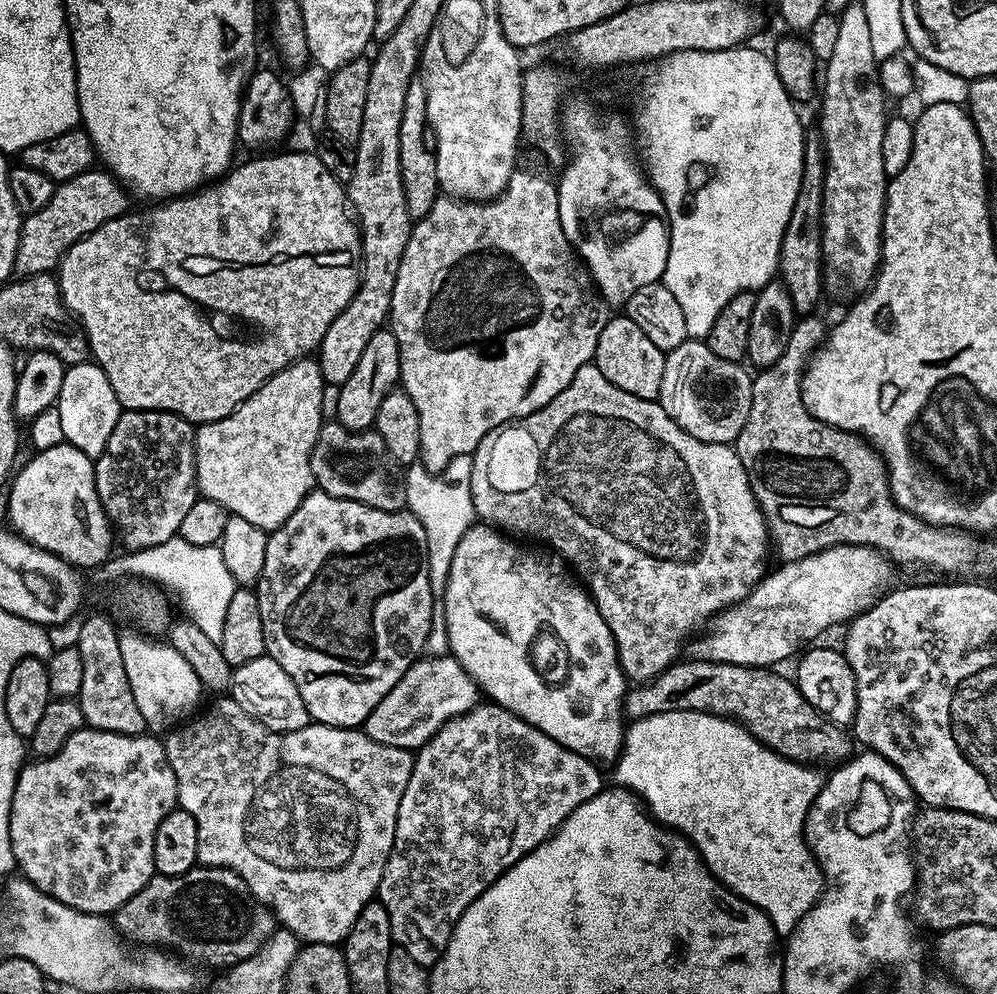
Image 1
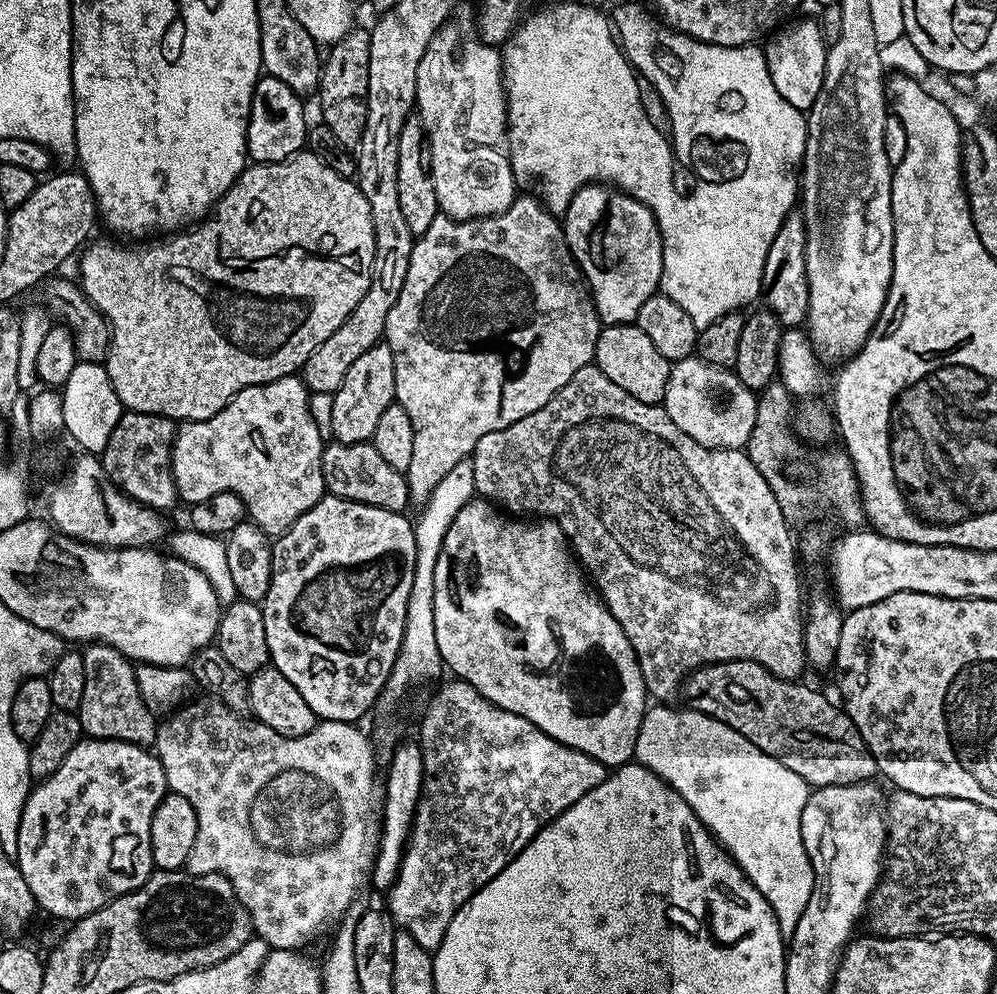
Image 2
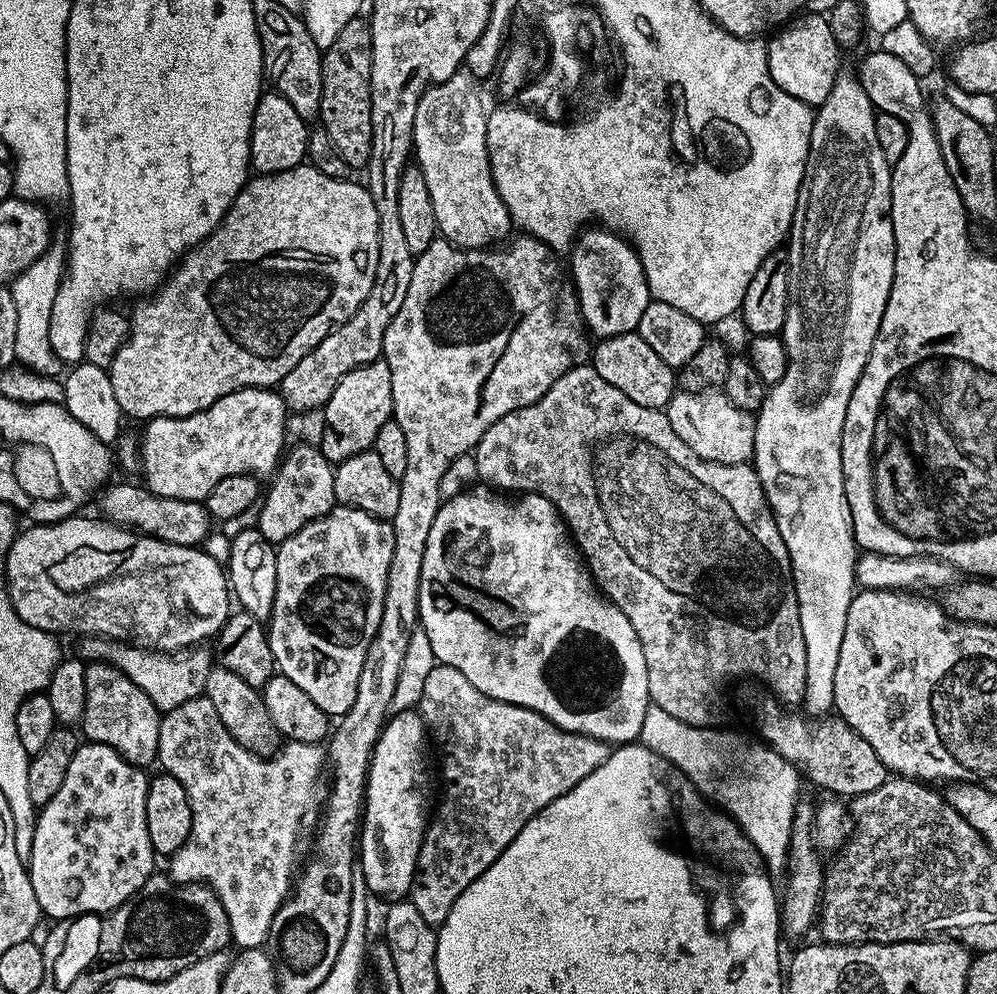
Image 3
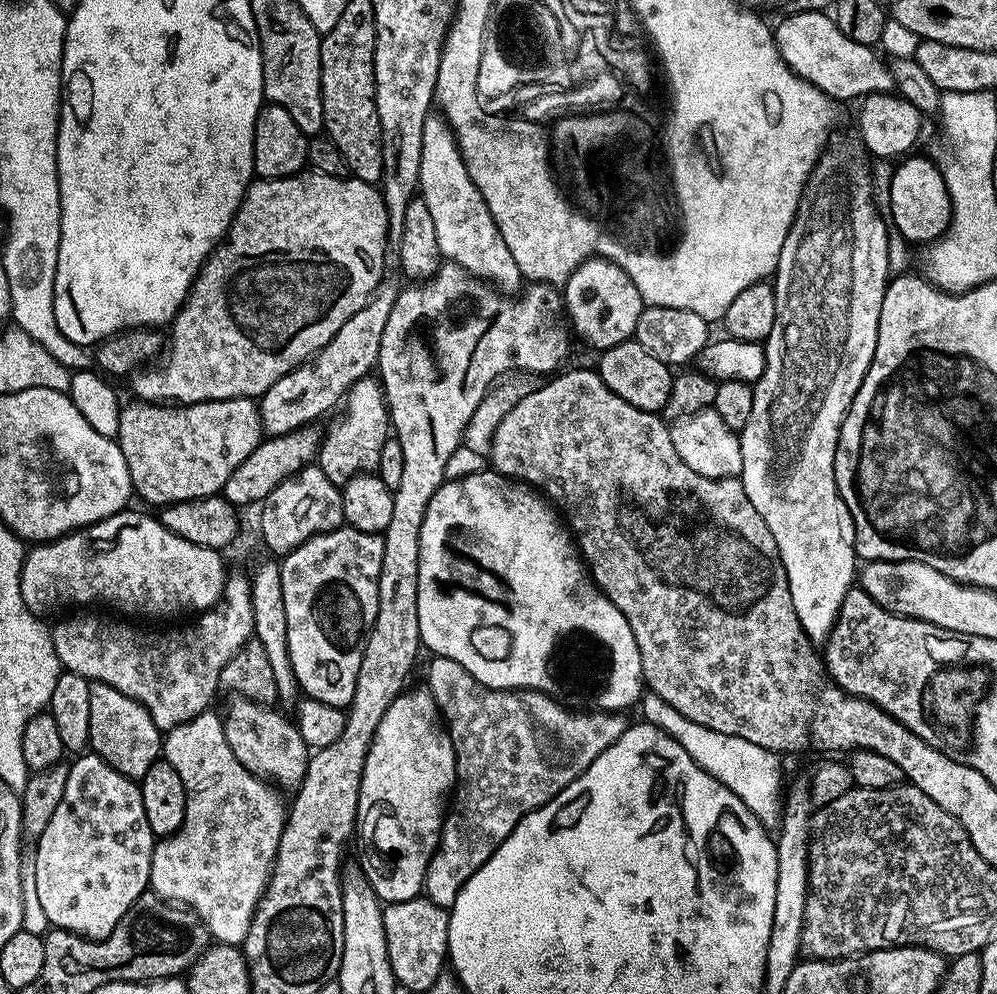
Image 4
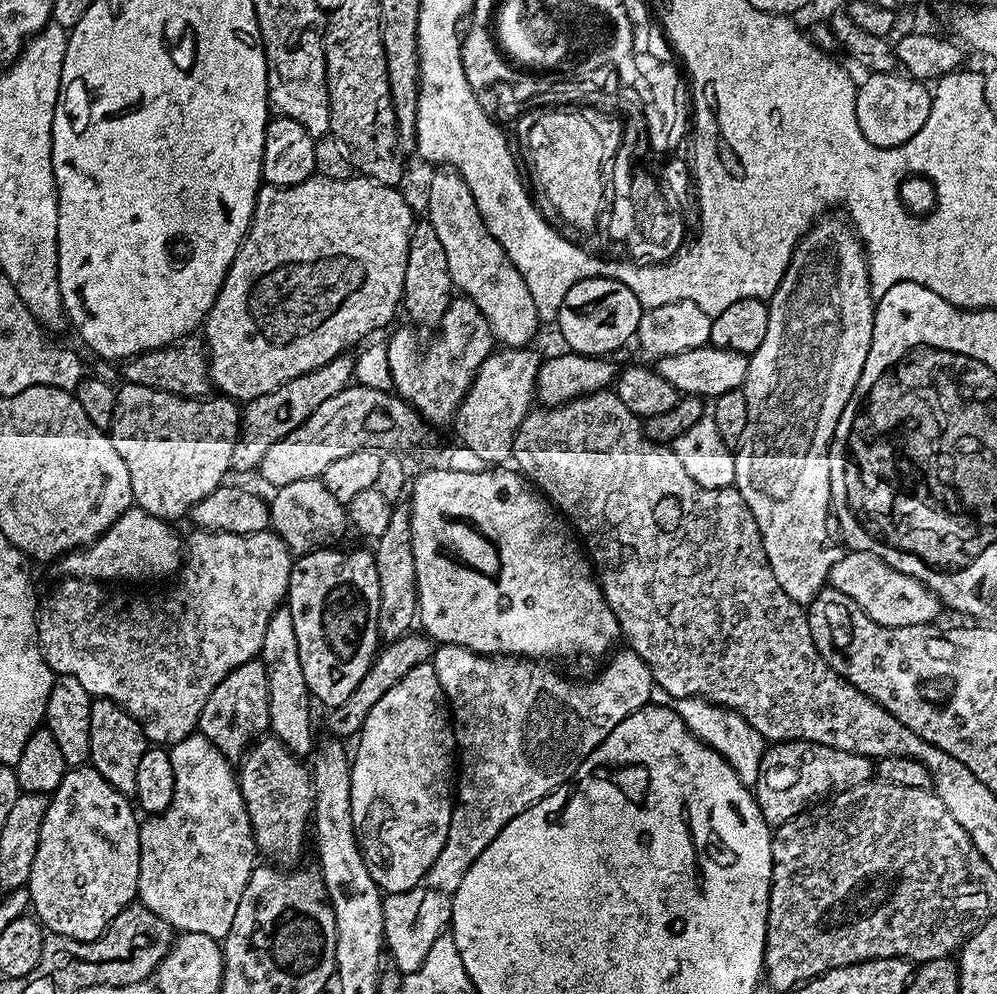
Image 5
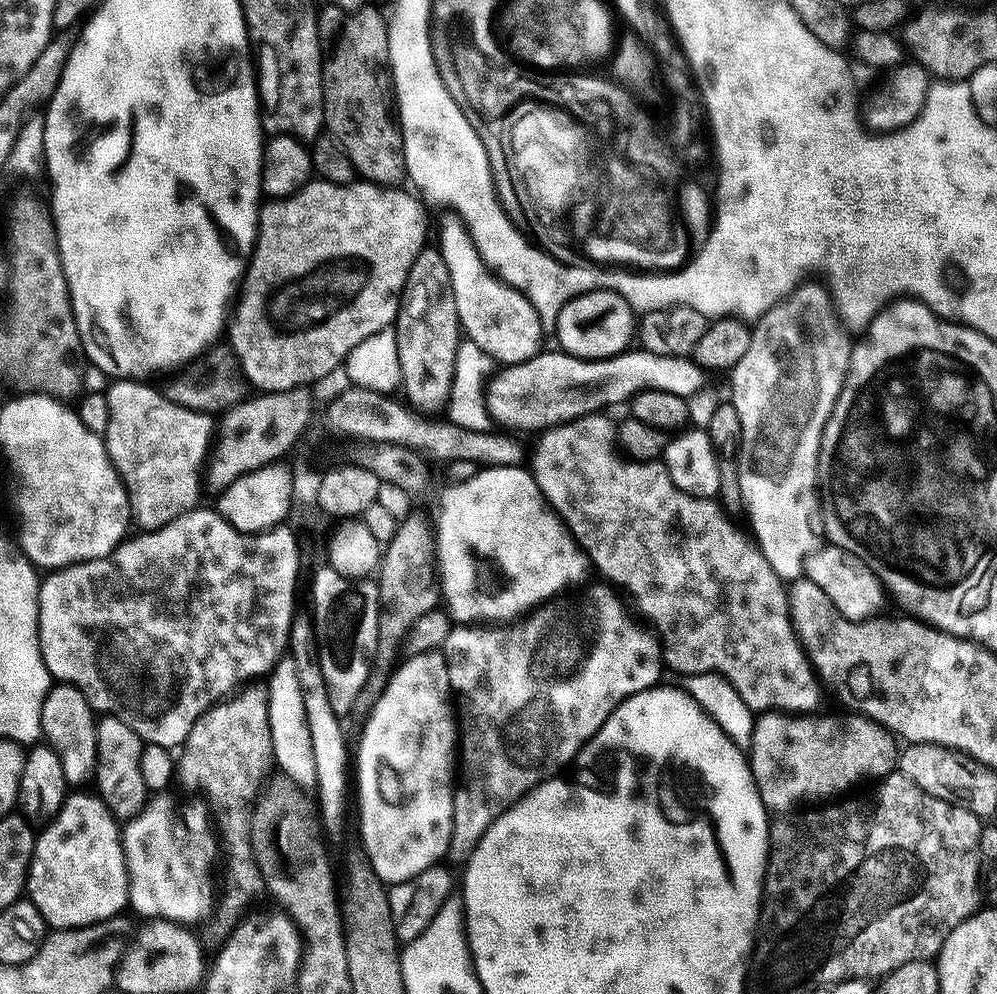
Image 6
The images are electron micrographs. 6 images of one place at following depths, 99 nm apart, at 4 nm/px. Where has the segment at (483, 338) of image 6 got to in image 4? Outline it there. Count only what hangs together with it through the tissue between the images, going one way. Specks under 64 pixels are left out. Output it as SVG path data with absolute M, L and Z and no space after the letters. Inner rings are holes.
M440 114L428 115L422 130L422 170L418 192L434 218L438 250L445 261L462 266L505 294L521 291L522 277L514 262L514 254L510 254L506 242L502 242L502 234L478 186L472 181L456 133Z

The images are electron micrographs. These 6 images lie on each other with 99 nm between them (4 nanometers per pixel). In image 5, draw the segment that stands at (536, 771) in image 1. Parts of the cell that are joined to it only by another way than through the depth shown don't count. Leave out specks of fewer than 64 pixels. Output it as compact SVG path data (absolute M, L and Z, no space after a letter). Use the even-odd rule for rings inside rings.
M440 644L439 647L433 651L430 662L434 666L434 674L438 674L438 682L442 686L447 707L450 709L450 723L454 733L454 744L458 749L458 779L454 784L454 803L452 806L452 817L450 818L450 830L446 834L446 846L442 846L438 858L430 866L426 877L427 887L442 890L449 894L455 894L458 890L458 886L462 886L462 878L466 878L470 866L480 857L482 850L486 850L486 846L490 846L490 842L494 842L496 835L498 835L515 816L522 814L527 808L534 806L539 800L549 796L555 788L560 788L562 785L569 783L569 781L576 776L576 771L580 763L607 738L610 734L610 730L614 730L614 726L618 726L618 722L622 722L630 714L634 714L638 709L645 707L645 705L651 701L648 699L651 698L652 692L654 693L654 685L652 675L646 666L646 662L642 662L642 658L637 652L631 650L623 651L624 652L618 653L616 657L613 655L611 659L607 661L607 663L609 662L608 669L601 674L600 680L588 680L585 684L575 684L574 681L567 680L564 676L559 676L554 669L547 668L547 666L544 665L547 663L541 662L536 658L517 658L511 654L481 654L471 652L469 648L463 648L457 644ZM544 694L550 696L550 698L546 696L546 700L550 700L550 708L556 706L558 720L560 720L560 718L566 718L566 716L572 716L574 722L578 720L578 728L574 728L574 730L570 730L570 732L566 732L566 734L560 734L560 736L544 736L544 728L534 728L534 724L542 724L542 722L532 722L532 720L538 720L538 714L540 714L538 708L544 706L544 704L542 704L542 696L544 696ZM522 722L528 722L528 724L530 724L530 726L528 726L528 750L520 750L520 724L522 724ZM528 754L544 754L544 760L540 760L540 774L528 768L528 760L526 760Z

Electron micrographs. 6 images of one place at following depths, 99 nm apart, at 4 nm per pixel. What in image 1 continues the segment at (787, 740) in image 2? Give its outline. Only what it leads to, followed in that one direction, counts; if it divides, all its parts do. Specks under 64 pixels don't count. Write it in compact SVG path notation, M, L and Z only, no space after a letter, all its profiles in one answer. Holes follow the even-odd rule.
M684 659L670 665L647 684L629 687L624 694L624 715L629 721L667 712L709 712L743 724L755 740L761 740L779 756L798 764L836 766L853 755L853 737L815 709L803 697L795 679L788 677L787 680L776 673L779 671L766 668Z

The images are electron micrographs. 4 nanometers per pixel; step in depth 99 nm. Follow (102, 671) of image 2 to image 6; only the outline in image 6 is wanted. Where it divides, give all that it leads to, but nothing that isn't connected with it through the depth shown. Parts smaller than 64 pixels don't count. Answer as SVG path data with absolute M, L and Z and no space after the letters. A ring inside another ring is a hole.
M101 715L96 722L95 791L117 820L127 822L137 816L150 799L148 787L142 782L142 750L145 741L117 716Z

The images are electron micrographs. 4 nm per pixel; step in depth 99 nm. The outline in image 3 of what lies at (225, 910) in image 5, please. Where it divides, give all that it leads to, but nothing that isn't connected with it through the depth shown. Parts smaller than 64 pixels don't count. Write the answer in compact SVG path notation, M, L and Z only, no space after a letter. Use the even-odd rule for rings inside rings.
M207 695L196 696L190 702L182 702L182 706L174 706L174 710L163 713L160 717L160 729L158 730L158 764L167 775L178 778L186 790L186 798L190 798L190 810L192 811L192 825L190 834L184 845L173 854L167 861L167 875L171 876L175 884L203 884L212 889L213 894L222 902L226 910L226 918L230 922L232 931L231 943L237 944L237 949L264 948L269 939L272 923L278 914L278 910L284 905L294 887L294 871L292 867L296 864L296 839L300 836L300 823L320 788L320 771L326 768L326 748L323 743L303 744L297 740L285 743L285 748L279 749L278 754L271 758L256 756L248 749L244 749L230 736L218 718L218 710L214 710L214 702L210 702Z

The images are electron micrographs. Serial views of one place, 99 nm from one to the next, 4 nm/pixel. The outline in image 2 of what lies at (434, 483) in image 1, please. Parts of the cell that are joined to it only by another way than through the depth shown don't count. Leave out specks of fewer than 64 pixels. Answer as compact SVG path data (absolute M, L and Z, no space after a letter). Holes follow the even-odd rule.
M471 459L458 462L458 466L450 469L450 474L434 486L434 494L419 509L420 517L415 517L416 529L416 565L414 566L414 586L410 588L410 602L406 612L406 630L402 638L402 646L398 650L398 658L388 675L388 683L374 705L375 711L381 712L380 728L374 732L374 740L381 749L391 749L397 743L398 737L392 728L392 716L400 699L411 690L415 684L424 684L435 678L439 672L445 671L442 654L438 654L438 637L434 634L434 566L438 566L438 554L442 550L442 538L446 538L446 530L450 530L450 522L454 522L454 514L466 506L477 495L474 486L474 466Z

